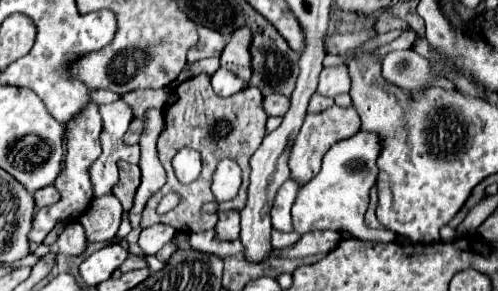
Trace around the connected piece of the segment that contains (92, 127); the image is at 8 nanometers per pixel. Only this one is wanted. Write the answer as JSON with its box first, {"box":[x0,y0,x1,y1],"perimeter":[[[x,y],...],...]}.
{"box":[31,104,103,244],"perimeter":[[[91,104],[91,108],[87,108],[87,112],[83,112],[83,116],[79,116],[79,120],[75,120],[75,124],[67,124],[65,168],[55,180],[55,186],[61,192],[61,200],[53,206],[41,208],[35,214],[35,224],[33,224],[33,230],[31,230],[31,242],[37,242],[37,244],[43,242],[43,238],[51,232],[51,228],[57,222],[73,222],[75,218],[79,218],[87,210],[87,204],[91,204],[93,184],[91,184],[91,176],[89,176],[89,168],[101,156],[101,144],[99,144],[101,130],[103,130],[103,122],[101,122],[101,116],[99,116],[99,110],[97,110],[95,104]]]}

